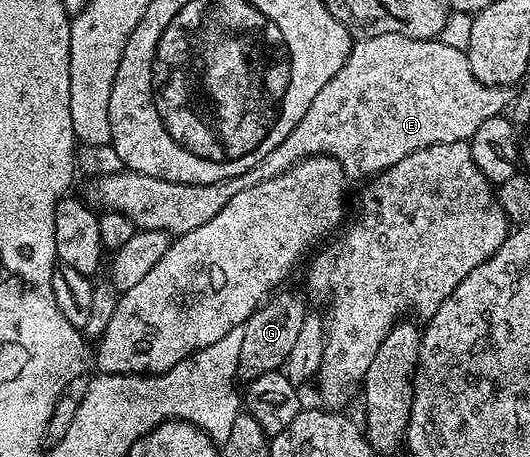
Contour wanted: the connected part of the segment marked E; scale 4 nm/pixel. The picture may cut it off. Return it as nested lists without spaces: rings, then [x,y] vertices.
[[[402,36],[362,38],[361,41],[352,43],[343,68],[339,68],[337,75],[323,87],[319,96],[315,96],[311,108],[307,108],[303,120],[295,124],[287,140],[283,140],[283,144],[279,144],[279,148],[275,148],[275,152],[267,155],[255,168],[215,184],[179,184],[123,169],[117,174],[98,177],[92,183],[94,186],[90,188],[87,198],[102,211],[114,210],[127,216],[137,230],[166,230],[171,236],[180,236],[187,232],[195,232],[195,228],[203,228],[207,220],[219,216],[219,212],[223,212],[223,208],[244,189],[287,172],[294,164],[302,162],[305,158],[325,154],[340,164],[346,179],[369,180],[381,171],[399,164],[403,156],[419,148],[427,148],[431,144],[468,142],[479,128],[479,124],[483,124],[483,120],[504,115],[510,106],[511,94],[506,87],[485,86],[479,80],[475,80],[475,72],[471,72],[469,55],[464,50],[447,48],[447,44],[439,40],[408,39]]]

